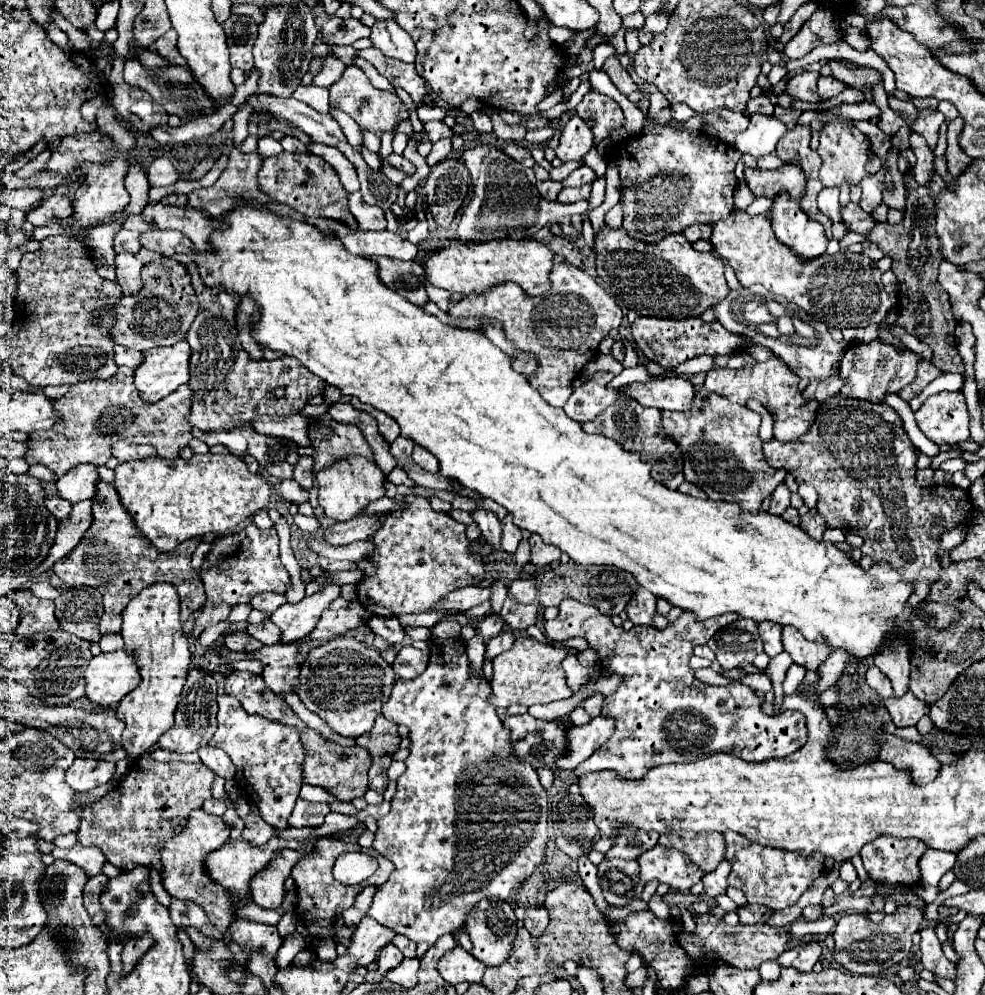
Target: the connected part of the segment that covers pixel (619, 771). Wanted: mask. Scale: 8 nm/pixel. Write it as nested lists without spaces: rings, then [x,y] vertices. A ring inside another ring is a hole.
[[[564,599],[560,603],[560,613],[556,619],[544,623],[544,633],[550,641],[562,641],[570,637],[582,637],[588,641],[588,647],[596,651],[598,663],[604,663],[606,669],[620,675],[624,681],[622,685],[602,701],[602,715],[612,717],[616,723],[614,735],[608,743],[604,743],[592,757],[588,757],[582,765],[578,765],[574,771],[576,775],[584,773],[598,773],[598,771],[614,771],[618,779],[640,779],[644,773],[656,765],[662,763],[686,763],[696,761],[700,757],[712,755],[712,753],[730,753],[744,761],[768,761],[768,759],[780,759],[796,749],[804,747],[808,739],[806,731],[806,717],[798,711],[784,711],[780,715],[766,715],[762,711],[762,703],[756,697],[756,693],[746,685],[726,685],[726,687],[708,687],[700,683],[694,677],[694,669],[688,665],[692,657],[692,649],[696,645],[706,645],[708,639],[722,629],[724,625],[730,625],[736,621],[734,613],[712,617],[706,621],[696,621],[692,613],[682,613],[672,625],[668,625],[664,631],[658,631],[654,627],[632,627],[630,631],[624,631],[622,627],[614,627],[612,619],[598,613],[590,605],[584,605],[580,601]]]

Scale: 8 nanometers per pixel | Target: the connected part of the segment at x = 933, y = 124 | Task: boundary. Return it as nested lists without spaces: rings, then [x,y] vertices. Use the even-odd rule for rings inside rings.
[[[936,113],[936,115],[928,117],[928,119],[916,119],[914,125],[912,125],[912,131],[918,133],[918,135],[924,135],[928,147],[934,149],[936,147],[936,139],[938,139],[938,129],[940,129],[942,121],[944,119],[942,119],[940,113]]]

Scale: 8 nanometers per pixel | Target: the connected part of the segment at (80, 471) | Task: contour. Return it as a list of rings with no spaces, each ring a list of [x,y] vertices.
[[[78,465],[56,481],[58,495],[70,503],[92,499],[96,493],[96,465]]]

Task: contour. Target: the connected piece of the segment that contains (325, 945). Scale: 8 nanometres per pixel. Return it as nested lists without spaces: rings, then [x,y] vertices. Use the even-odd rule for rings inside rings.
[[[331,937],[321,939],[315,952],[318,957],[324,961],[332,961],[332,959],[335,959],[338,956],[336,943]]]

